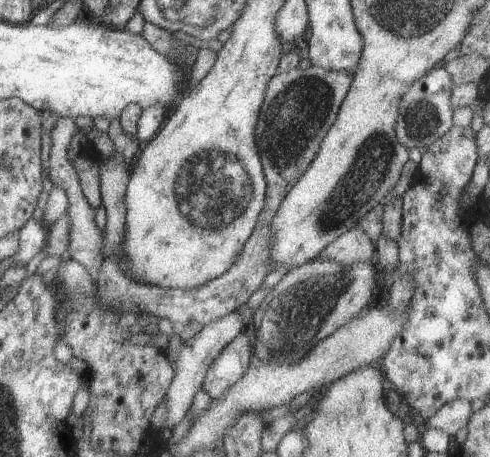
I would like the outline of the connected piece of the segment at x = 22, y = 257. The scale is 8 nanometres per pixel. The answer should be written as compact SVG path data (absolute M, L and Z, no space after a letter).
M30 218L26 224L20 229L20 248L14 254L14 266L24 268L28 266L28 262L38 254L43 244L47 240L47 232L49 227L42 221Z

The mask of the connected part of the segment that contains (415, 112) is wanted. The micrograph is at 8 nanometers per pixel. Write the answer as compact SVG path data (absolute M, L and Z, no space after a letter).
M444 66L432 69L408 88L408 92L402 96L400 101L397 123L394 128L394 134L404 148L408 150L428 148L453 127L454 112L450 100L452 90L454 90L452 76Z

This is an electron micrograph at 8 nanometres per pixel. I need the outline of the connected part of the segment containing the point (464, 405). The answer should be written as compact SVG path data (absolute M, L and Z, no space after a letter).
M453 400L447 402L430 420L425 422L427 428L438 428L444 430L449 436L467 426L473 410L470 402L466 400Z

